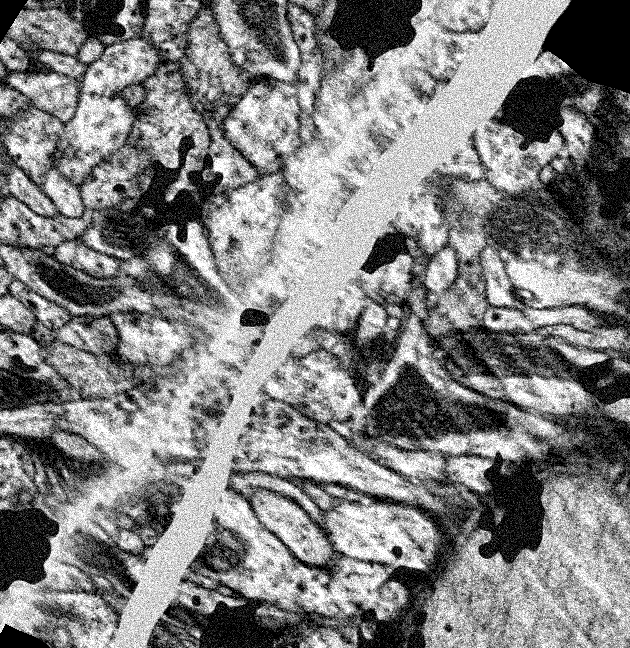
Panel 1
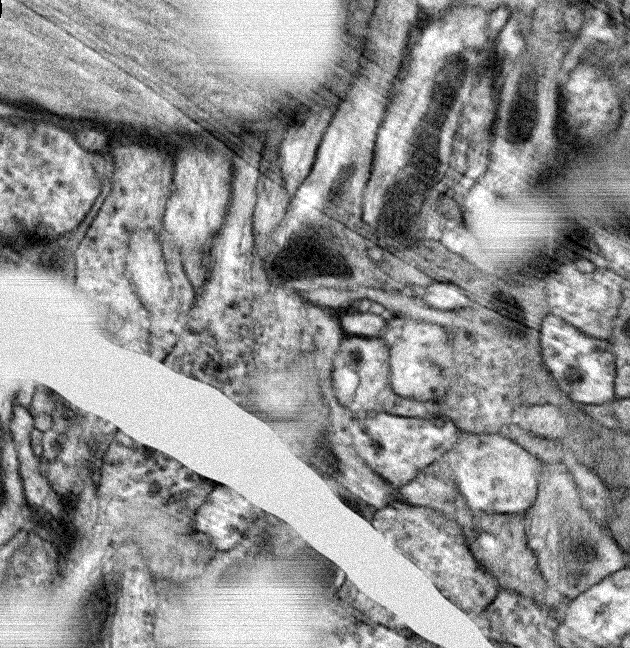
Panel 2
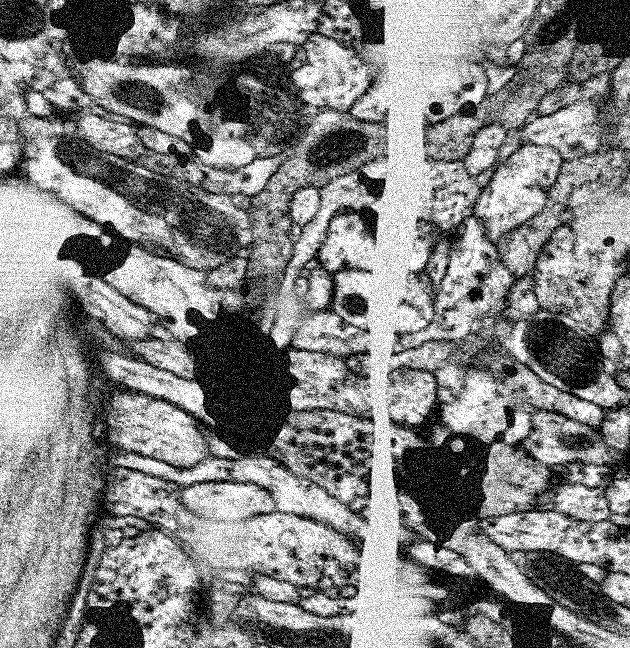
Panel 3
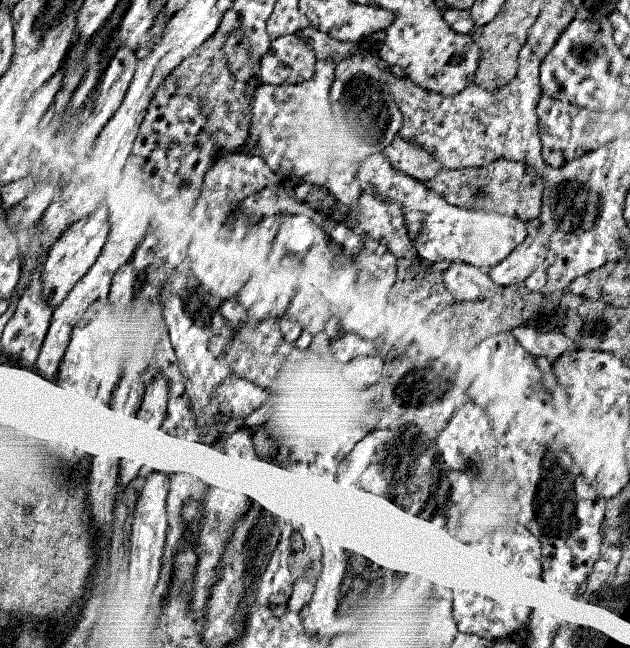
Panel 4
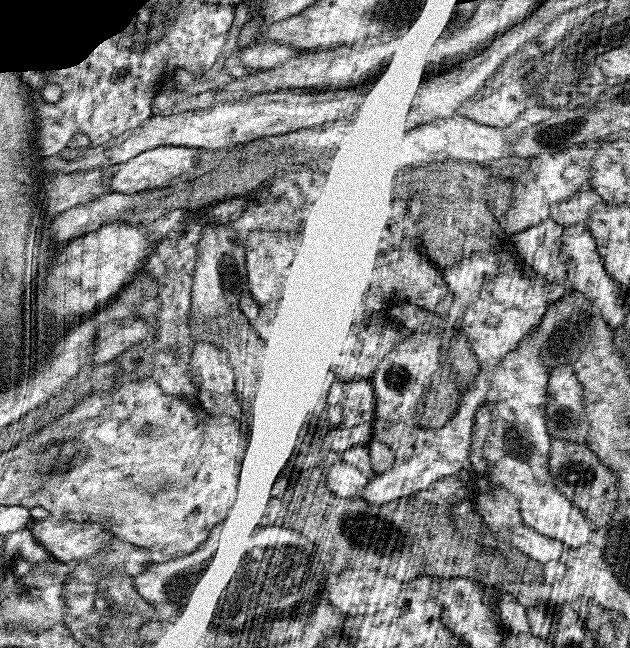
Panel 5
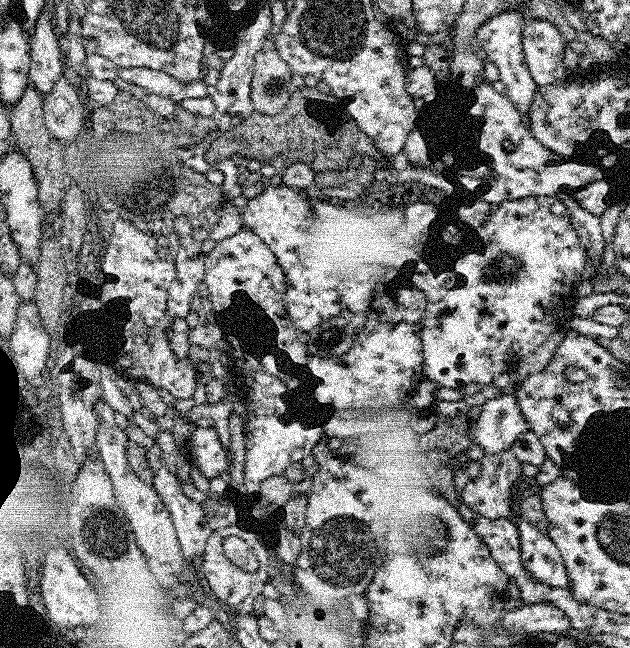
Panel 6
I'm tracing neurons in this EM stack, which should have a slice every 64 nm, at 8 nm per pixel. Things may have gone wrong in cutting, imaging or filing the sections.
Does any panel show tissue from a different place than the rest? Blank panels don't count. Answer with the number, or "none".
6

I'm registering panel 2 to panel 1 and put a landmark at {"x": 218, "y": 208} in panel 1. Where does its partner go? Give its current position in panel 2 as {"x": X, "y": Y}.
{"x": 401, "y": 471}

